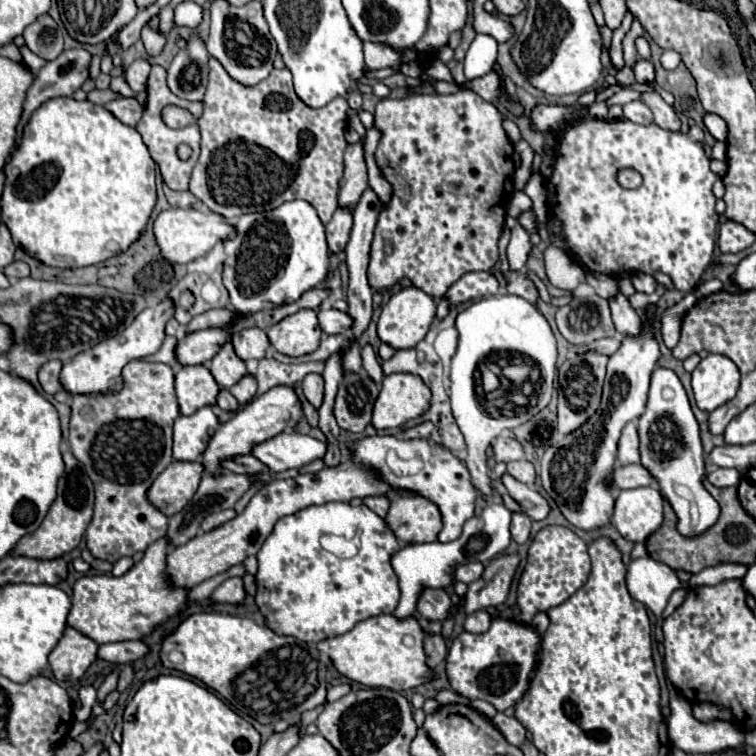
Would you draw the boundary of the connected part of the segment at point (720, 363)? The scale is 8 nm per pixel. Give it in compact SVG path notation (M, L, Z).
M707 355L693 371L691 385L697 407L711 413L735 397L739 389L739 369L725 355Z

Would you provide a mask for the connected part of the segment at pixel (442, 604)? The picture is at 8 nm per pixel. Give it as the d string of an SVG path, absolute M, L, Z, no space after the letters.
M423 589L417 611L429 621L443 621L449 615L451 599L443 589Z

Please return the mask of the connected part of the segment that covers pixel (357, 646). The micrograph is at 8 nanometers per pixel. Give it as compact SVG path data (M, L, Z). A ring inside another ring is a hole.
M393 615L369 617L357 623L349 633L319 641L317 649L331 657L341 675L367 687L405 691L433 679L433 669L427 665L423 651L423 629L415 617L405 617L405 621L397 621Z

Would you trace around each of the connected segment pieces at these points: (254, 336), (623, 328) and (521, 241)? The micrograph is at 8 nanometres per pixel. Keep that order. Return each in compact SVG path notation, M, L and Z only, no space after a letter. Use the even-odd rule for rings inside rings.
M243 329L233 333L233 347L235 353L243 359L243 361L251 361L251 359L263 359L267 349L269 349L269 339L267 333L263 329Z
M617 291L613 297L609 297L609 307L611 307L611 317L613 325L621 335L637 335L641 329L641 319L637 311L629 305L629 299Z
M515 225L511 229L511 241L509 241L509 247L507 247L509 267L525 273L527 271L527 257L529 257L531 247L533 247L531 235L521 225Z

